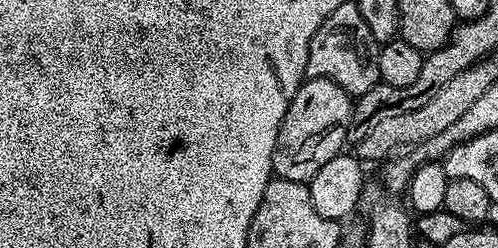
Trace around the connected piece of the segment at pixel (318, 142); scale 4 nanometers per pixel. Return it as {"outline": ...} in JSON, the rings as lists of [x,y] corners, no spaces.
{"outline":[[[319,76],[304,80],[278,127],[273,148],[273,175],[286,181],[309,182],[325,162],[341,153],[341,146],[347,141],[352,108],[352,98],[338,83]]]}

